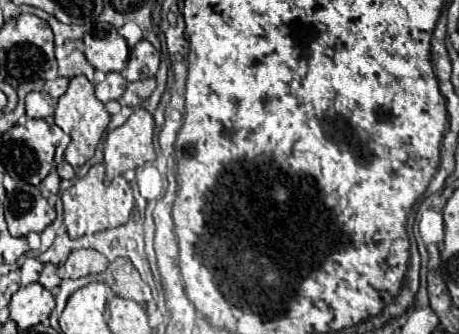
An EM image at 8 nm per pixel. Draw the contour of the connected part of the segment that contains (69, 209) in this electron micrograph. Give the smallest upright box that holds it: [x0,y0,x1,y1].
[61,147,133,239]

